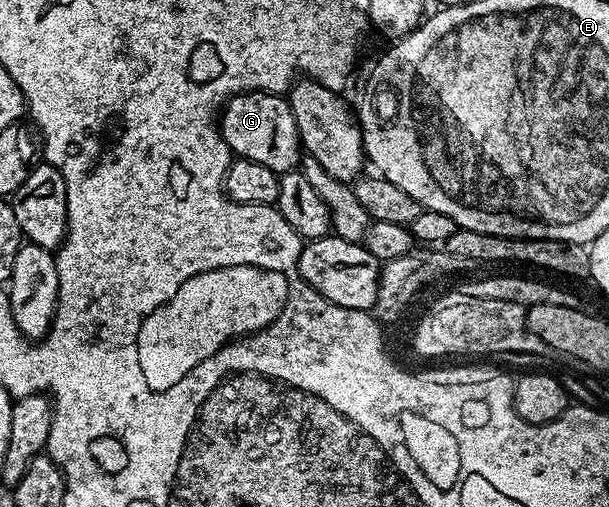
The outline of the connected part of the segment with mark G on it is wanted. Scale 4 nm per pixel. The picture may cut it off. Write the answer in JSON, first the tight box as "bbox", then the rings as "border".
{"bbox":[219,90,303,172],"border":[[[258,90],[232,96],[220,109],[219,127],[234,157],[259,162],[272,172],[292,172],[303,159],[301,129],[295,122],[292,103],[284,95]]]}

